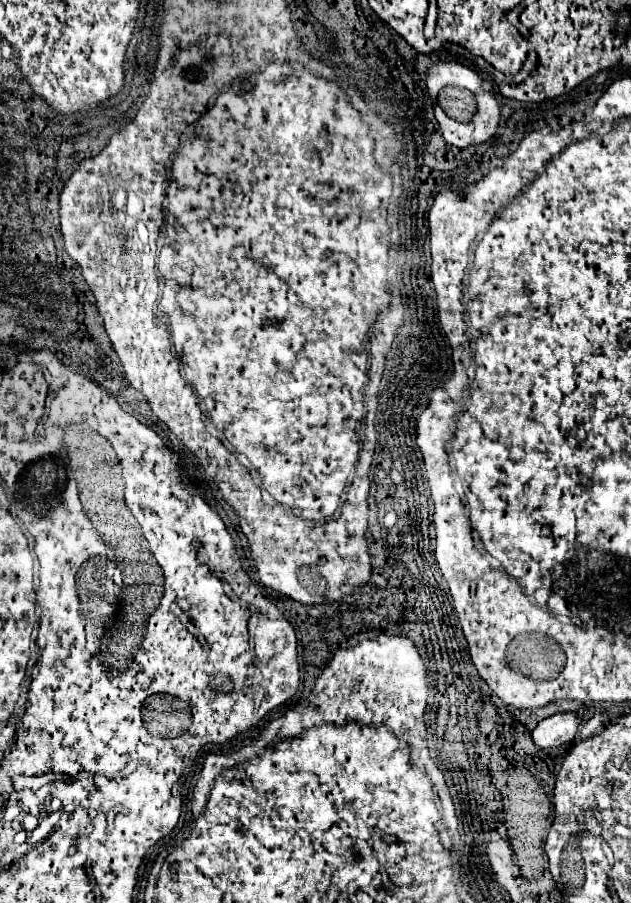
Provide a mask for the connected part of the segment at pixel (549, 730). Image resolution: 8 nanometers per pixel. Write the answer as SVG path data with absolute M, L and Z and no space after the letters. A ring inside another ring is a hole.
M556 713L536 725L536 729L532 731L532 739L542 749L560 747L562 743L568 743L576 737L578 725L580 725L578 713Z

